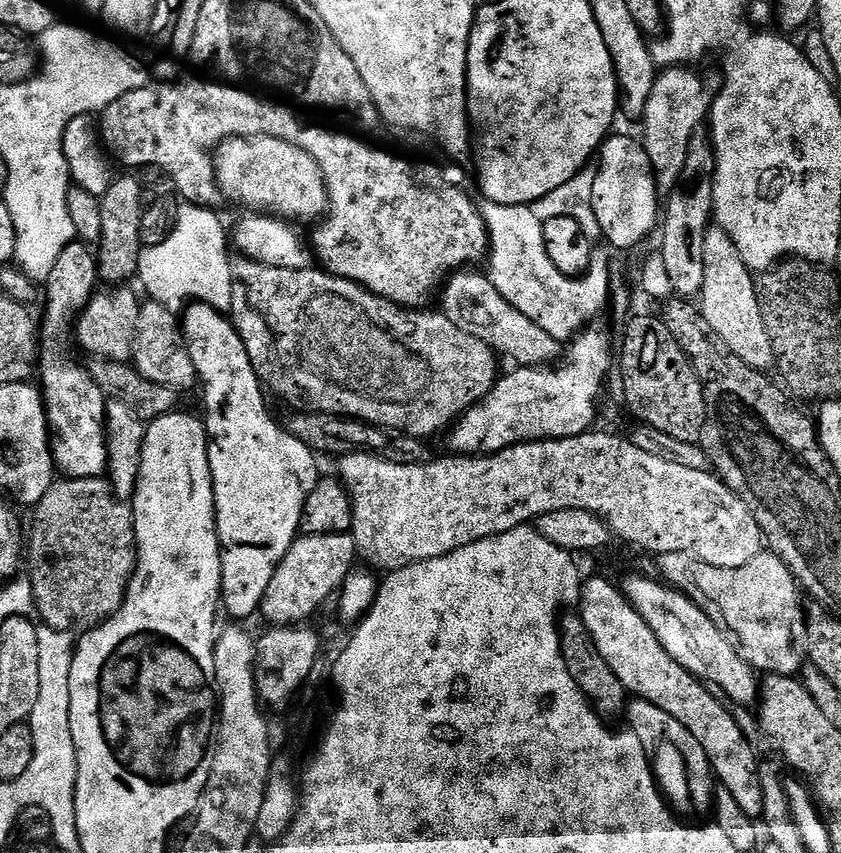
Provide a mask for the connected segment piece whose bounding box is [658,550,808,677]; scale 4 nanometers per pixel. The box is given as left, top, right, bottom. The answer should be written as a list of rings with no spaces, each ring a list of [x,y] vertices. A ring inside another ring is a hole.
[[[771,550],[760,551],[754,558],[750,558],[750,562],[746,562],[746,566],[737,568],[710,566],[697,556],[685,552],[661,552],[658,560],[661,572],[659,575],[663,583],[693,600],[707,614],[710,622],[714,622],[714,626],[718,626],[731,637],[738,655],[756,669],[757,673],[795,677],[805,667],[808,654],[808,622],[805,605],[800,605],[802,592],[788,567]]]

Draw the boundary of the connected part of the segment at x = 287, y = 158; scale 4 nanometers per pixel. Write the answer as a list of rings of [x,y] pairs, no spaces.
[[[264,136],[227,140],[214,153],[214,171],[221,197],[225,201],[229,200],[230,203],[237,204],[240,208],[249,208],[247,210],[249,213],[291,222],[296,226],[299,226],[298,224],[312,226],[328,211],[328,192],[324,189],[324,179],[320,174],[320,168],[302,150],[281,140]]]

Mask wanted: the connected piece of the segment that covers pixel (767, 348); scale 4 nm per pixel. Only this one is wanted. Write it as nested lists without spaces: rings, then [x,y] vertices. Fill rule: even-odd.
[[[709,226],[706,230],[706,243],[702,250],[702,290],[698,297],[700,312],[710,322],[710,330],[722,343],[746,366],[761,370],[771,369],[776,362],[776,355],[770,342],[770,334],[766,334],[766,326],[762,322],[762,310],[758,310],[758,294],[756,293],[757,277],[742,262],[742,254],[738,254],[738,246],[719,226]]]

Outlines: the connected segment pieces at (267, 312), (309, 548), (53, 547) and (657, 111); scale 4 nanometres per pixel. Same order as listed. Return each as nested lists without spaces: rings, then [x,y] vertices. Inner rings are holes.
[[[240,258],[233,263],[232,274],[234,277],[234,295],[230,319],[236,327],[236,333],[240,335],[246,346],[248,357],[256,371],[256,377],[271,395],[273,392],[274,395],[281,396],[284,400],[292,400],[296,410],[307,410],[309,413],[331,413],[339,417],[363,421],[380,430],[393,428],[393,433],[396,434],[429,438],[428,436],[434,435],[435,432],[442,431],[441,433],[443,433],[449,425],[459,421],[461,414],[474,407],[479,400],[486,399],[496,385],[498,379],[498,371],[496,372],[498,357],[496,353],[490,346],[486,346],[486,342],[478,342],[478,338],[470,338],[470,334],[458,330],[458,326],[454,326],[454,322],[447,320],[443,314],[424,316],[428,314],[417,314],[415,311],[405,310],[396,304],[391,304],[389,300],[384,300],[380,296],[373,296],[370,292],[361,291],[357,285],[349,284],[346,280],[335,279],[320,270],[296,271],[294,269],[267,268],[262,264]]]
[[[350,534],[297,535],[288,553],[274,570],[270,586],[260,603],[259,615],[268,626],[296,626],[308,622],[312,615],[335,597],[343,580],[357,563],[356,543]]]
[[[95,476],[94,478],[67,478],[57,479],[46,490],[46,494],[34,506],[36,512],[32,516],[32,537],[26,540],[26,568],[28,564],[27,579],[32,582],[32,598],[34,601],[35,615],[40,615],[45,625],[54,630],[62,630],[73,634],[83,634],[100,624],[105,624],[108,619],[124,605],[124,598],[128,593],[128,584],[132,581],[132,574],[136,568],[136,531],[132,525],[132,509],[123,500],[117,500],[109,487],[107,479]]]
[[[692,66],[663,69],[657,75],[654,90],[650,92],[650,102],[642,117],[642,143],[656,175],[656,186],[661,190],[671,190],[680,181],[690,142],[701,131],[700,123],[709,119],[712,110],[714,87],[696,71]]]

